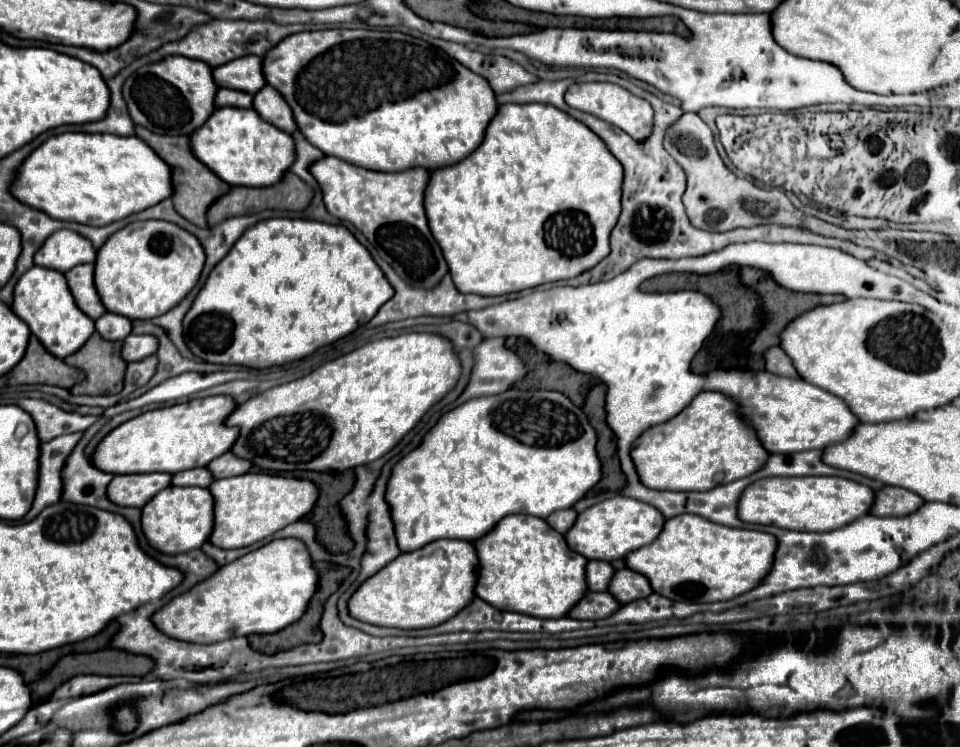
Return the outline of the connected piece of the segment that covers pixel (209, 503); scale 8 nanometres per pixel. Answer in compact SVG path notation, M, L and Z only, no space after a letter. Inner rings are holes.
M167 487L161 493L157 493L145 507L141 515L141 525L145 531L145 537L149 539L151 547L175 555L185 553L191 549L199 549L205 541L209 541L209 535L213 531L215 523L215 503L209 489L199 487Z

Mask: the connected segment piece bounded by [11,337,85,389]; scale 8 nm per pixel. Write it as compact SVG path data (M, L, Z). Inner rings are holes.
M31 337L27 353L21 363L11 371L11 377L21 385L47 383L71 389L85 379L85 373L75 367L69 367L63 359L47 353L41 341L37 337Z

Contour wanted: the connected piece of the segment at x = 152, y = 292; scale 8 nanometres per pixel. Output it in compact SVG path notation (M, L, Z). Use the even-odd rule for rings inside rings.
M133 221L113 233L95 261L95 287L107 311L129 319L151 319L167 313L197 285L205 249L189 231L169 221Z

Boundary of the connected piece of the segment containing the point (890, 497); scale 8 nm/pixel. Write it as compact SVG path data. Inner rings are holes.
M883 487L875 495L875 503L871 507L871 513L877 517L905 517L905 515L915 513L923 503L925 501L909 489Z

